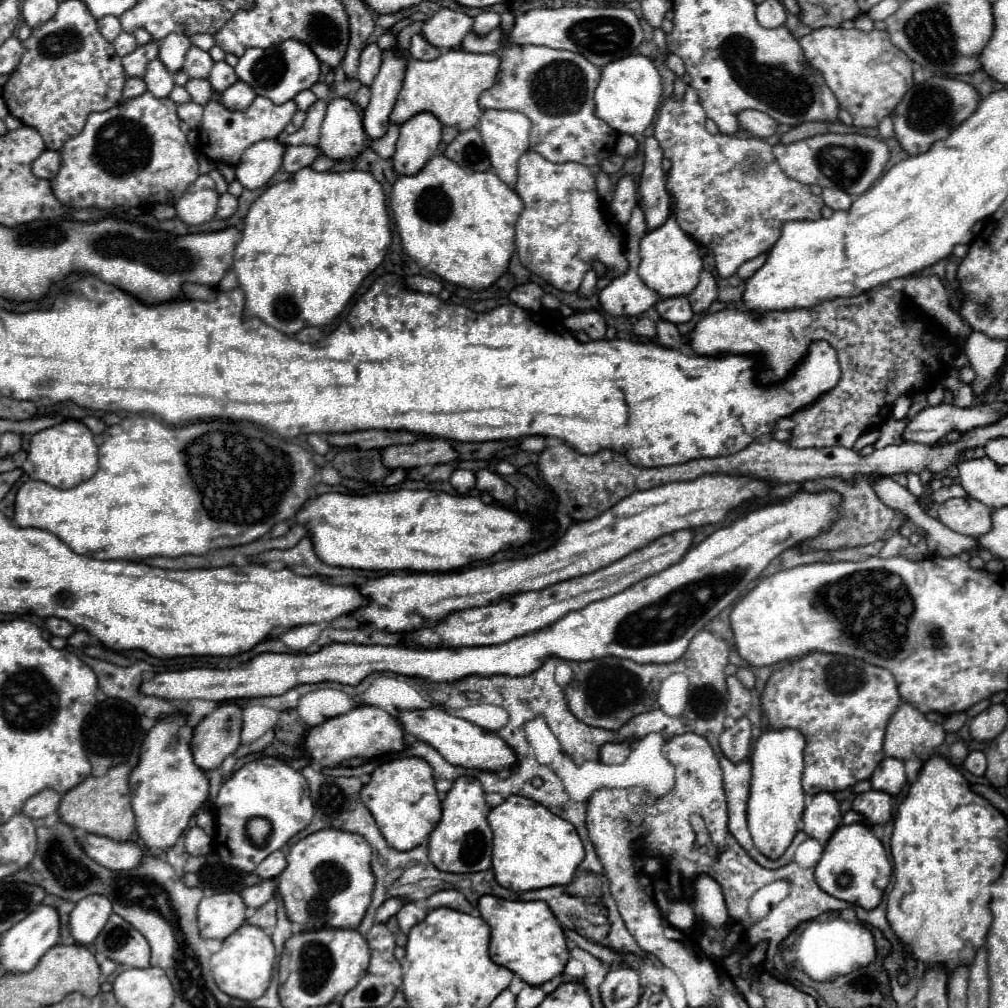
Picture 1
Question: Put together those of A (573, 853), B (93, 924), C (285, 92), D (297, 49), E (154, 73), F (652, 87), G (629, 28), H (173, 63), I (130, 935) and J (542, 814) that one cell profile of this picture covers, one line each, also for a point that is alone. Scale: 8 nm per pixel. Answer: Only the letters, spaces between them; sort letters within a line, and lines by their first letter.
A J
B
C D
E
F
G
H
I

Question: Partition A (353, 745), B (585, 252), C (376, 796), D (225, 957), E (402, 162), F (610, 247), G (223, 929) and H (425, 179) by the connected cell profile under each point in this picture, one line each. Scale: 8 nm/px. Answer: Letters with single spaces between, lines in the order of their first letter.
A
B F
C
D
E
G
H

